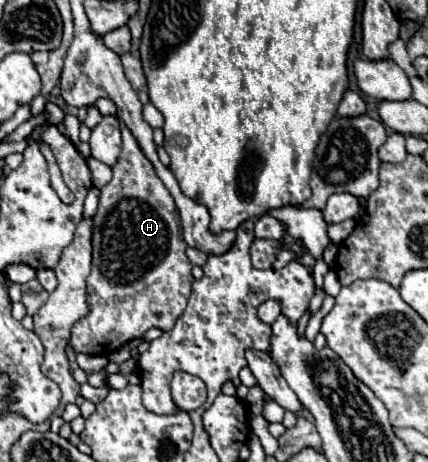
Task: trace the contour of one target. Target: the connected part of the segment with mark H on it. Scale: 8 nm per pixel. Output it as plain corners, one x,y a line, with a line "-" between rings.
126,126
122,130
122,152
118,162
112,166
112,180
102,188
100,206
94,214
94,258
92,272
88,276
88,314
80,318
72,330
68,344
74,352
90,354
90,356
110,356
124,344
134,338
146,334
148,328
158,326
162,330
170,330
176,318
186,308
190,286
192,286
192,264
186,258
186,242
180,230
180,216
170,192
164,188
160,178
154,172
154,166
142,154
138,142
130,134

